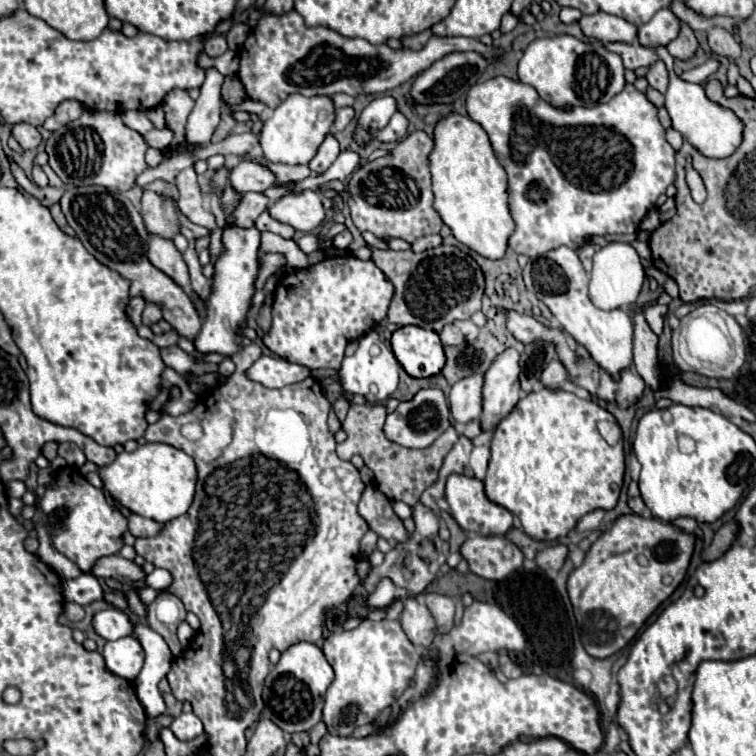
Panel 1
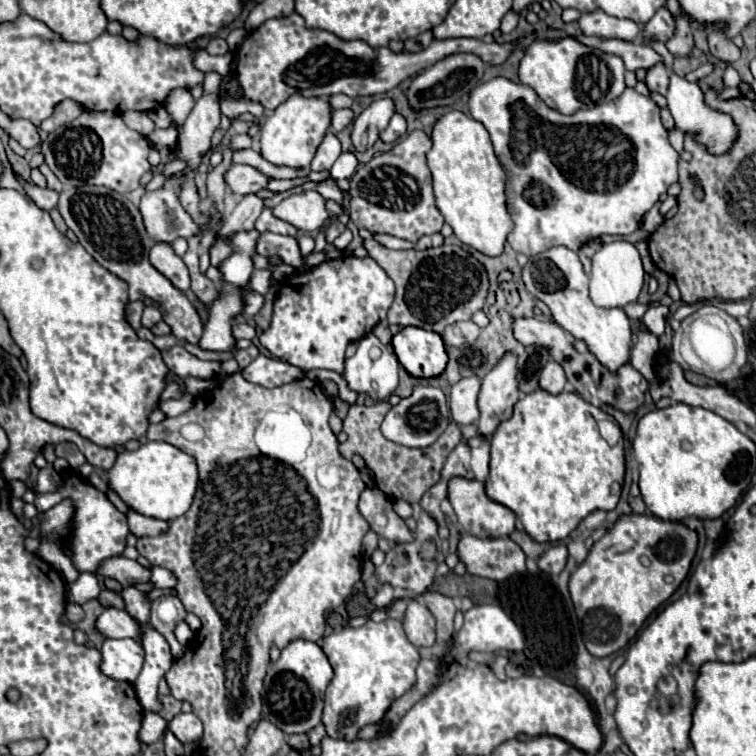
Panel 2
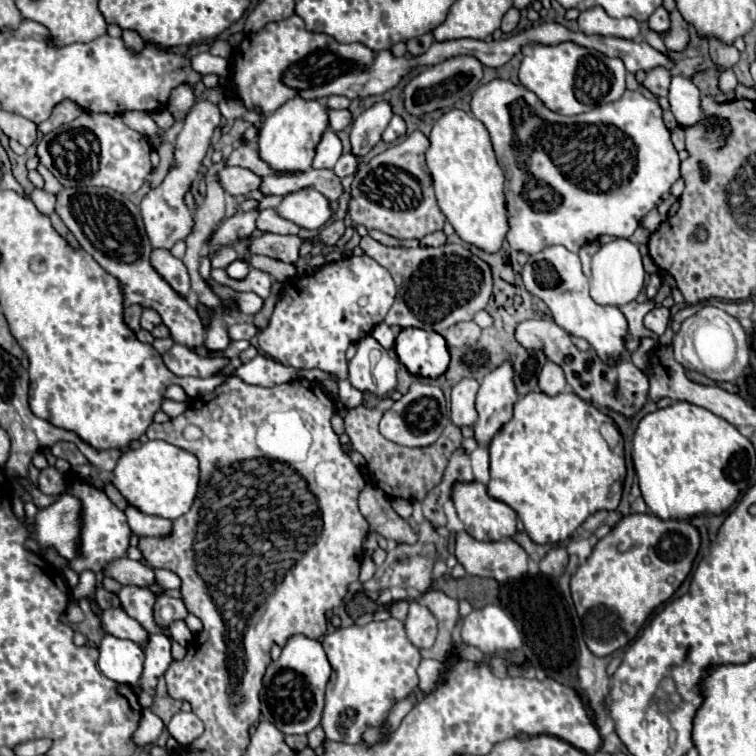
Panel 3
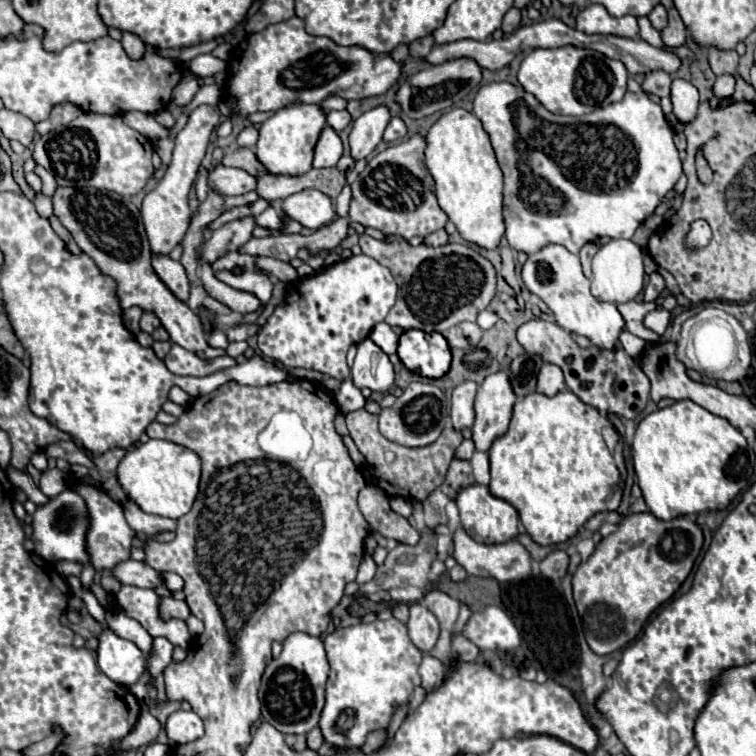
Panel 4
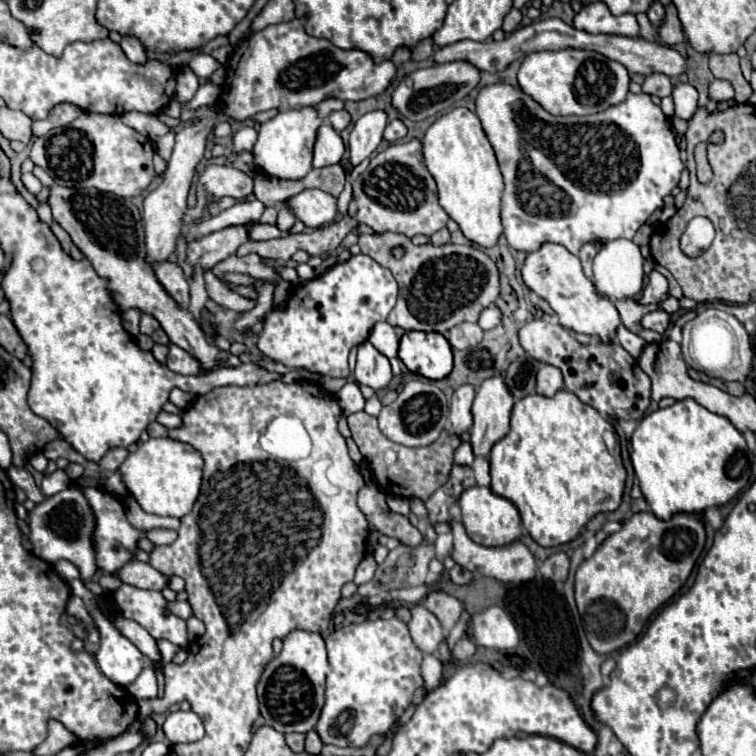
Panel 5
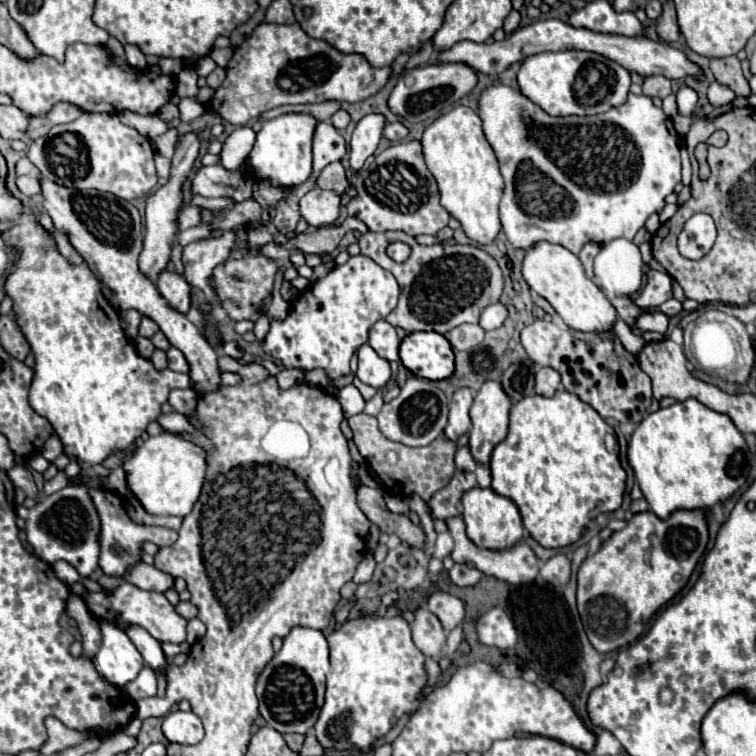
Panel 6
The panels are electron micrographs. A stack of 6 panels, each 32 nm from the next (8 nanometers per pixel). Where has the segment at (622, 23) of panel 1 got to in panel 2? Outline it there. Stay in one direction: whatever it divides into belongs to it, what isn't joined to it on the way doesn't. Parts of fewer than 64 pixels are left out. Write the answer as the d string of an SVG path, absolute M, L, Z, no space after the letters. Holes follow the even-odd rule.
M584 12L578 20L580 30L586 36L600 36L600 38L620 38L634 42L640 38L640 26L628 18L614 18L606 12Z

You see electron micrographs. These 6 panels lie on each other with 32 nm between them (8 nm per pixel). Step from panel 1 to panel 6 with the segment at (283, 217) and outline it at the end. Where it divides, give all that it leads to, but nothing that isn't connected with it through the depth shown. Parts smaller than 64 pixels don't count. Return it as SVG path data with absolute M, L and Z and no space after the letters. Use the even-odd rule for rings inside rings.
M314 188L302 196L300 214L310 226L332 226L342 216L342 194Z

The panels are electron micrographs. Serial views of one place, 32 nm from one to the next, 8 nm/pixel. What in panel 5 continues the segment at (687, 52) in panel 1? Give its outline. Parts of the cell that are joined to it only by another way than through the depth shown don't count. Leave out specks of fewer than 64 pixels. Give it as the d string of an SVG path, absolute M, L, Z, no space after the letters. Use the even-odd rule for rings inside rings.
M668 4L664 10L666 10L664 24L660 24L660 28L658 28L658 36L660 36L660 40L664 44L674 46L674 44L678 44L678 42L684 40L684 32L682 32L680 20L676 16L676 8L672 4Z

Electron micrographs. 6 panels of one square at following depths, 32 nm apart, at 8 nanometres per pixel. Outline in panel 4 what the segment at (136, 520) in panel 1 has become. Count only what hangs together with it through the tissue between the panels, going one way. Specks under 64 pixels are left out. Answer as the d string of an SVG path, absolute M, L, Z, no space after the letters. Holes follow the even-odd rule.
M126 500L124 504L124 514L128 524L138 532L138 534L154 534L160 530L176 530L176 520L172 518L162 518L162 516L154 516L154 514L146 514L140 510L140 506L132 500Z

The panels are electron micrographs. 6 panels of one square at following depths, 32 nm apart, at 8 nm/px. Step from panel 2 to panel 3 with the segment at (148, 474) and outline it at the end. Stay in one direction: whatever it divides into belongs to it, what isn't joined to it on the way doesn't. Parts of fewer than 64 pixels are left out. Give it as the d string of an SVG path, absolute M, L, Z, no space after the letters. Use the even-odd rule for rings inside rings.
M148 440L136 450L126 450L114 468L114 486L140 512L176 520L188 512L198 492L200 464L194 454L164 440Z

